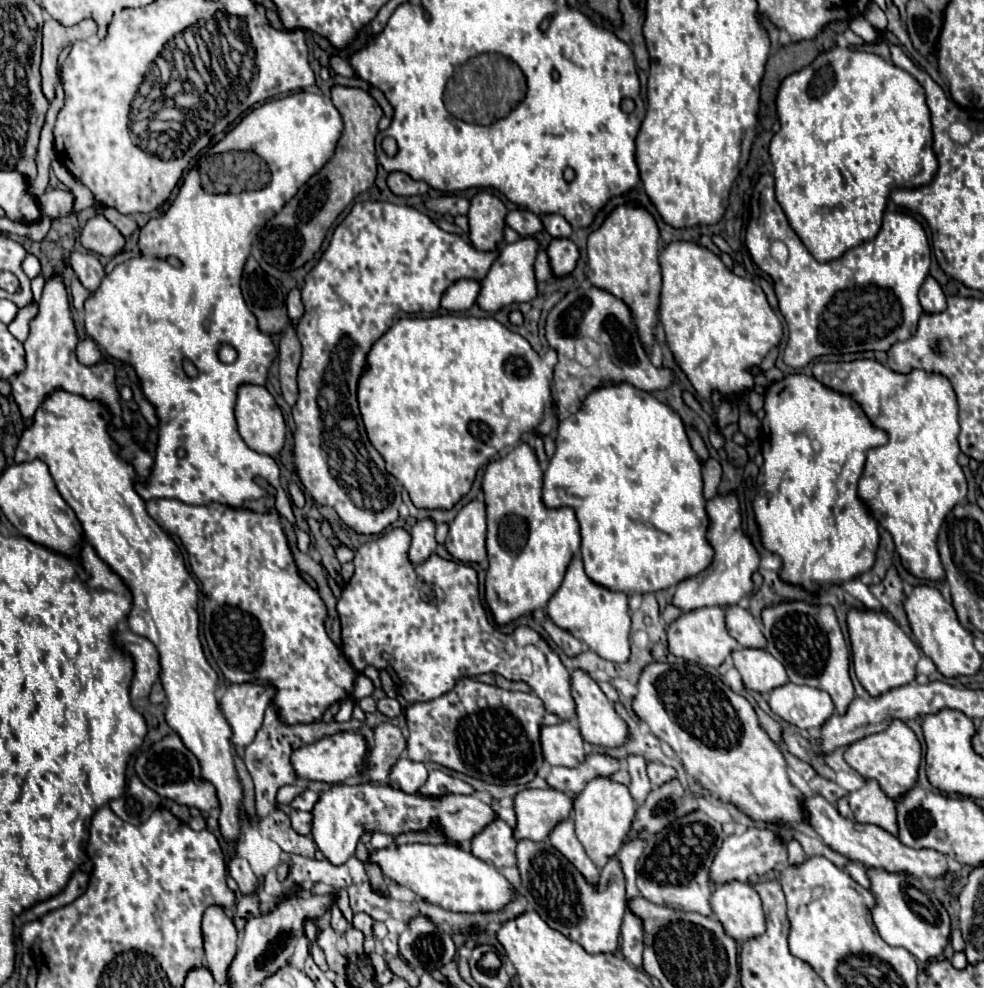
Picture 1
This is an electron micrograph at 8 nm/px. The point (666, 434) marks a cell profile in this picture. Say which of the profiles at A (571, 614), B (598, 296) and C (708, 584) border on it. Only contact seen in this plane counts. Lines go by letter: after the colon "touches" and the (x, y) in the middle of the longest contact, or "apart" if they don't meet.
A: touches (598, 583)
B: touches (607, 386)
C: touches (706, 531)

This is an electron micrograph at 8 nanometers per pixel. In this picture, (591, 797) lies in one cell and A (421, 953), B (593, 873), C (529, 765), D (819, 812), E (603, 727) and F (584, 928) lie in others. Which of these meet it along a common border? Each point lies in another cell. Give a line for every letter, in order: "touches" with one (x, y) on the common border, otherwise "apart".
A: apart
B: touches (583, 845)
C: apart
D: apart
E: apart
F: touches (608, 861)

